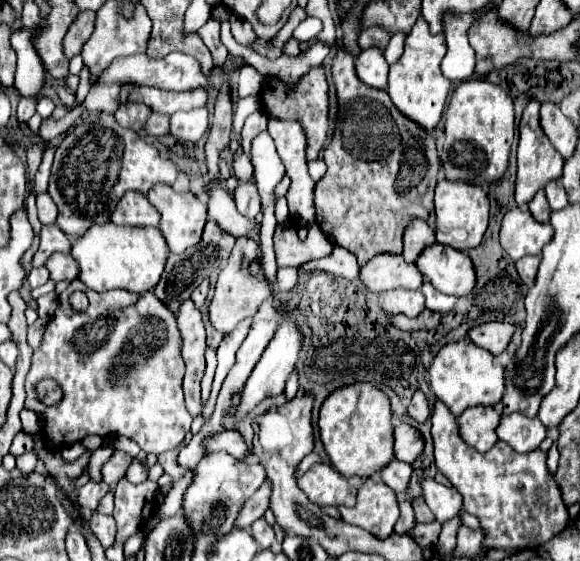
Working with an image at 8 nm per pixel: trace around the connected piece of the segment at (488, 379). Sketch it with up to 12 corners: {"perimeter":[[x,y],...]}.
{"perimeter":[[469,338],[443,346],[427,374],[461,416],[505,392],[503,366]]}

